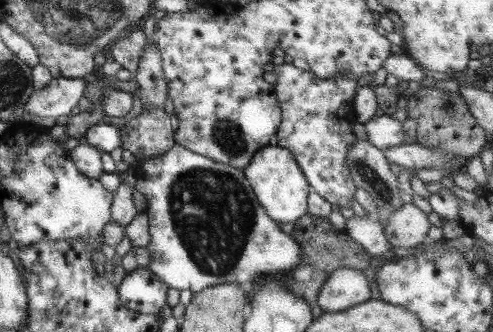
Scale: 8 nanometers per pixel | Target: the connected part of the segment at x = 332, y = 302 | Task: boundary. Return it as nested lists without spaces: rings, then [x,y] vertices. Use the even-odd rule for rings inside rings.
[[[334,269],[321,284],[317,305],[323,311],[341,311],[351,305],[367,302],[371,297],[369,283],[361,270]]]

